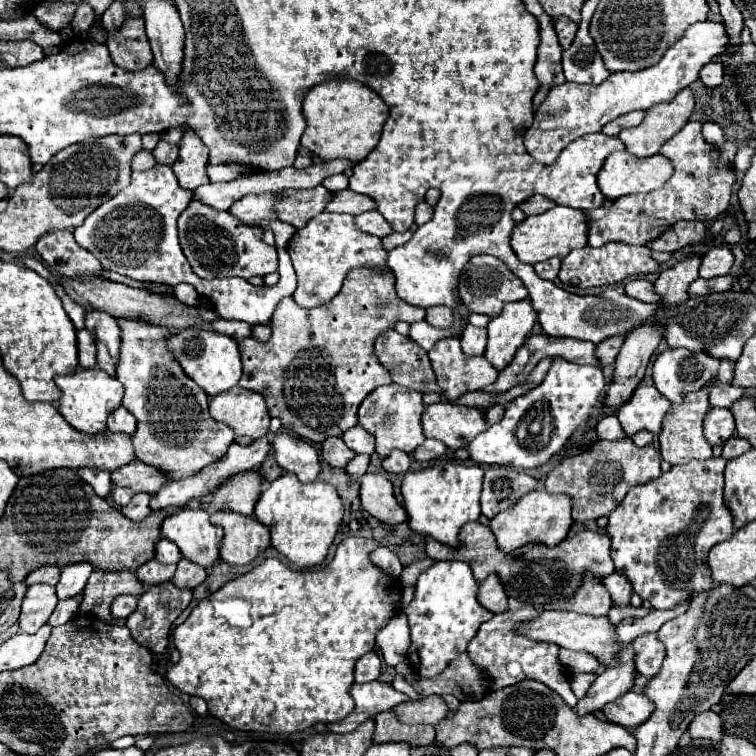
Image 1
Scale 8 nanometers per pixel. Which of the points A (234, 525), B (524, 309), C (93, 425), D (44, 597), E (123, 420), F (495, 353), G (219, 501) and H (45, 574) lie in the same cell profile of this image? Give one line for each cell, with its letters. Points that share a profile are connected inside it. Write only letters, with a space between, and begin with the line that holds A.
A
B F
C
D
E
G
H

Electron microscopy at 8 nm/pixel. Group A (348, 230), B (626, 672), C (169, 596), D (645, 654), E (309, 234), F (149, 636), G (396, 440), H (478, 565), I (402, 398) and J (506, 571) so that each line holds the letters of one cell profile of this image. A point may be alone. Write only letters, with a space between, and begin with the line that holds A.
A E
B
C F
D
G I
H J

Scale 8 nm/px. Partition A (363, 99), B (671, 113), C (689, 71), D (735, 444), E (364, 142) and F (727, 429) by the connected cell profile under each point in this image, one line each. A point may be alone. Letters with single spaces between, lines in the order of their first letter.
A E
B
C
D
F

